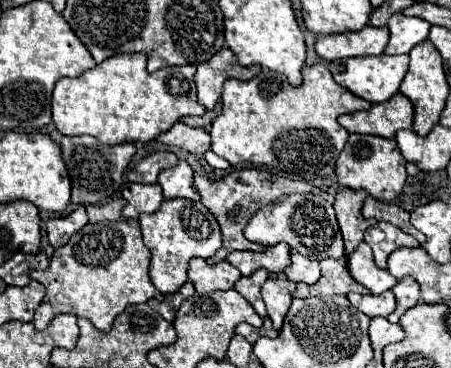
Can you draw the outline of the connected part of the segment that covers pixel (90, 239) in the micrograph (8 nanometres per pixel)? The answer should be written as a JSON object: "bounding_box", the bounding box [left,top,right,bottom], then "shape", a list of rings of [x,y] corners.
{"bounding_box":[30,220,162,332],"shape":[[[118,220],[118,222],[98,222],[86,224],[78,234],[74,234],[66,246],[54,250],[50,266],[46,270],[32,270],[30,278],[38,280],[46,288],[44,300],[34,312],[32,324],[44,330],[56,314],[74,314],[88,318],[98,330],[108,332],[112,320],[124,312],[128,304],[140,304],[148,298],[162,300],[148,274],[150,250],[144,246],[140,236],[138,220]]]}

